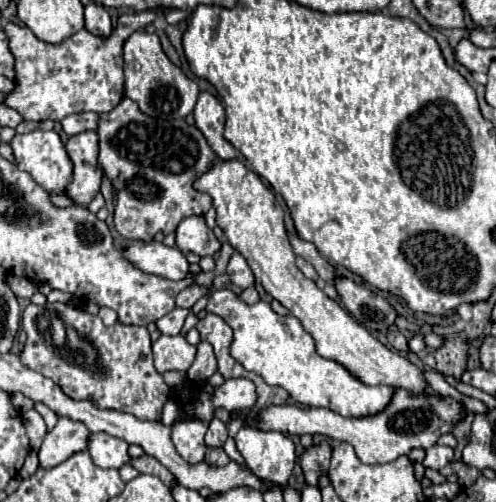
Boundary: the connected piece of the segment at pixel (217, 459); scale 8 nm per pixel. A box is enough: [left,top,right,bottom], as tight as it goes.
[204,447,230,467]

